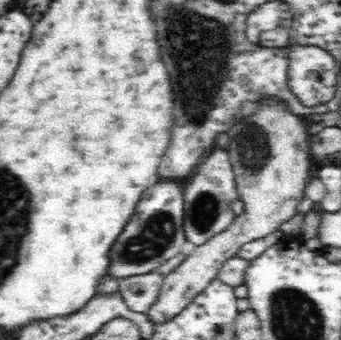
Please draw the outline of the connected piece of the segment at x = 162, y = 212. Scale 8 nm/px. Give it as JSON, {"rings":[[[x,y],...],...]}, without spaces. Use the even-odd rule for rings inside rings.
{"rings":[[[159,178],[145,190],[141,201],[137,204],[135,214],[126,224],[124,232],[118,236],[116,244],[112,246],[110,252],[112,266],[109,276],[126,278],[148,274],[182,250],[187,240],[184,230],[186,180],[187,178]]]}

